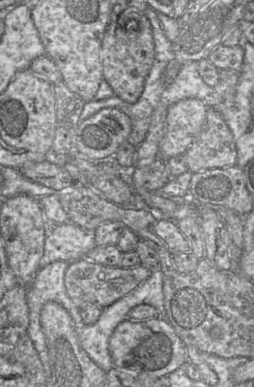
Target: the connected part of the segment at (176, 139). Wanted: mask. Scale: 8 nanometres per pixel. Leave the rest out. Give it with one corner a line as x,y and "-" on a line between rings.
186,98
169,107
160,141
160,158
183,155
206,125
209,105
197,98

